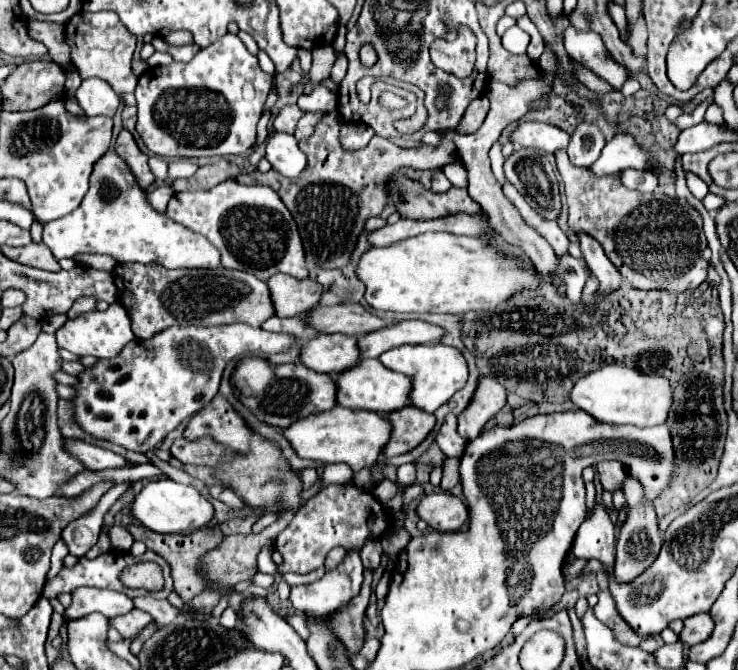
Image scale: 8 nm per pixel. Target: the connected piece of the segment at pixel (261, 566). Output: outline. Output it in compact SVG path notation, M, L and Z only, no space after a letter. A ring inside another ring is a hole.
M264 547L258 555L258 571L262 573L270 573L270 575L276 575L278 573L278 565L272 561L272 547Z

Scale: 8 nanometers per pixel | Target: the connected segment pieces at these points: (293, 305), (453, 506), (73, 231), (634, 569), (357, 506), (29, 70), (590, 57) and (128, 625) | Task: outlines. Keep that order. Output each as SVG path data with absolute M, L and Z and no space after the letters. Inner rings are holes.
M276 273L268 279L272 301L278 317L294 317L314 309L320 303L324 287L312 279L294 279L284 273Z
M430 493L420 501L418 515L436 531L460 531L468 521L468 507L450 493Z
M106 151L92 169L88 193L78 209L56 221L46 223L44 243L56 259L74 257L76 253L112 255L118 263L156 263L166 269L216 269L220 267L220 251L192 233L184 225L172 221L166 213L158 213L146 199L126 161L114 151Z
M626 477L624 497L630 507L630 515L626 523L622 525L618 541L616 541L616 577L618 581L632 581L632 577L638 577L648 565L652 565L652 561L656 561L658 551L662 547L662 539L658 533L654 507L644 503L644 491L640 491L638 481L632 481L630 477Z
M354 483L328 485L316 497L308 499L302 505L302 509L294 515L292 523L274 541L274 549L278 549L284 557L280 571L310 573L324 565L324 559L330 549L344 547L346 551L360 551L368 539L380 539L390 527L390 515L372 493L358 489Z
M30 61L18 65L2 85L2 107L4 111L30 111L46 105L52 97L62 97L66 73L58 69L54 61Z
M568 25L564 31L564 45L570 57L592 69L598 77L620 91L620 87L628 79L628 71L624 71L614 59L610 59L608 51L604 49L604 41L600 41L600 35L592 31L578 31L576 27Z
M132 609L130 613L112 619L112 625L120 631L122 637L134 637L134 635L138 635L150 621L152 621L152 619L150 619L144 611Z

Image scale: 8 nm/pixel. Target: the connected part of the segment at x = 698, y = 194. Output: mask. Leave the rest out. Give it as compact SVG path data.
M688 173L688 175L686 175L686 181L688 181L690 193L692 193L696 199L704 199L704 197L708 195L708 185L706 185L698 175Z

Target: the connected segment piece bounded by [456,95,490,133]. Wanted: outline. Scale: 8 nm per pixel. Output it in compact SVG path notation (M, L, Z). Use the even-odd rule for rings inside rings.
M480 95L478 99L474 99L470 103L470 107L466 109L464 121L460 121L460 125L458 125L456 131L458 133L472 133L472 131L476 131L482 125L488 109L490 109L490 101L488 101L486 95Z

